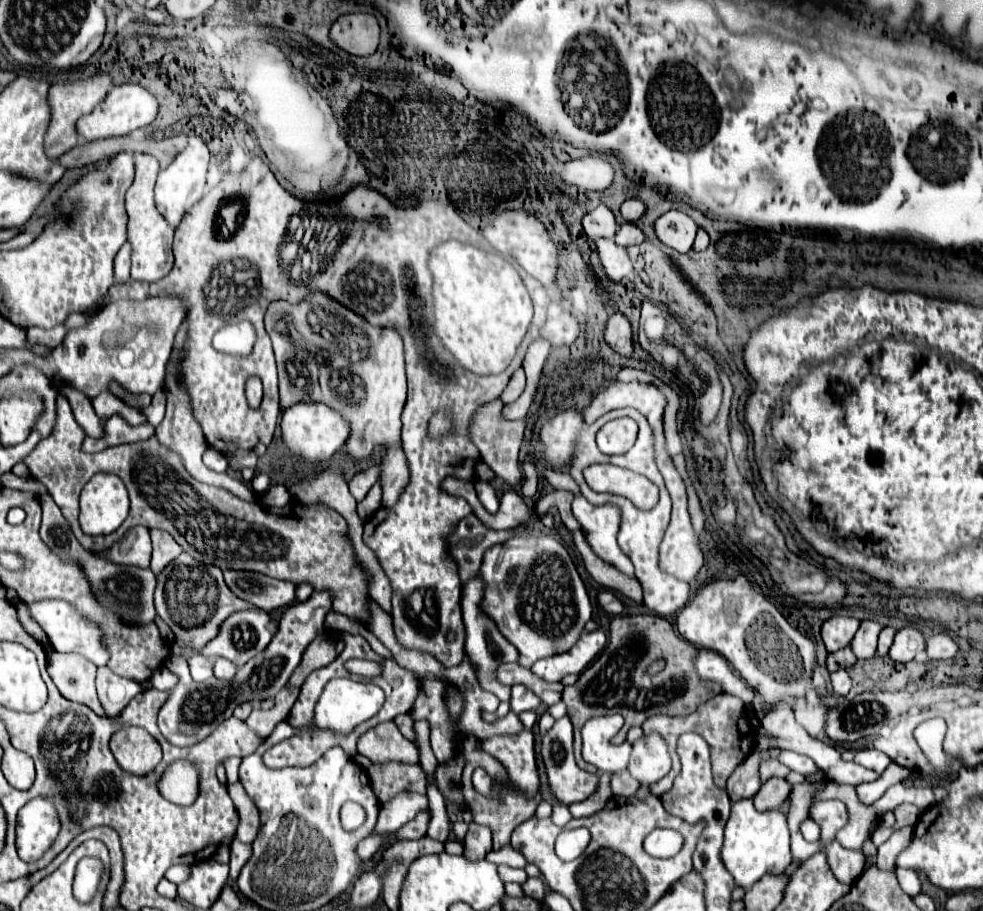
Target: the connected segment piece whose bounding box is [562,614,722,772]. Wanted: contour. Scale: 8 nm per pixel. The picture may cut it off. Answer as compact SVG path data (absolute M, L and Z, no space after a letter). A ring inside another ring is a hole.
M626 614L614 616L610 622L610 642L602 650L602 654L580 674L578 684L566 686L562 700L568 706L568 716L574 724L574 752L576 762L580 768L590 772L592 764L584 762L580 756L580 728L586 720L604 714L620 714L624 718L622 730L616 734L614 742L624 742L628 728L642 726L648 716L654 714L668 714L668 716L682 716L692 714L702 702L710 700L712 696L720 694L722 688L718 684L702 684L696 674L694 658L698 648L684 638L676 636L672 624L656 614ZM664 658L666 668L656 676L646 676L644 668L652 660ZM690 684L690 694L680 694ZM654 690L666 690L668 694L652 694Z

